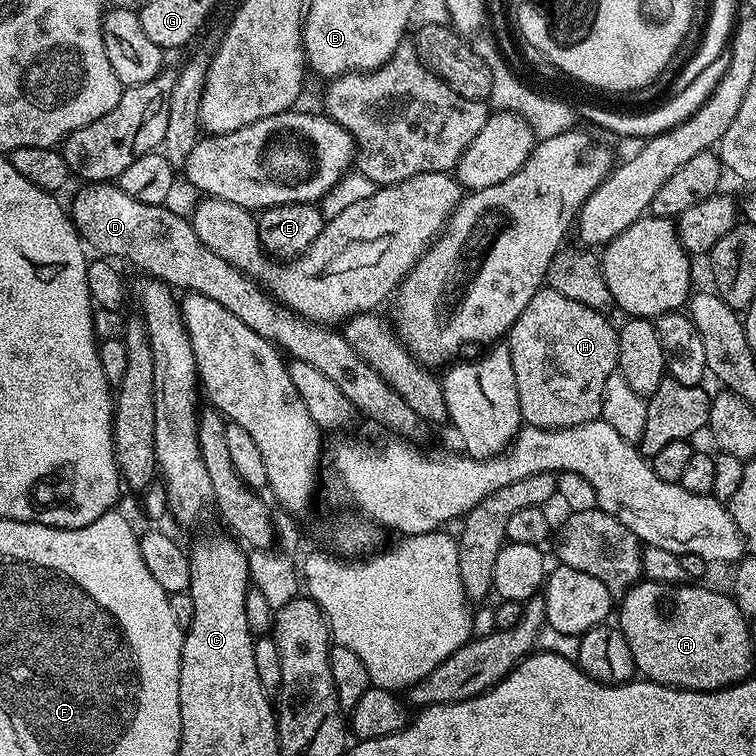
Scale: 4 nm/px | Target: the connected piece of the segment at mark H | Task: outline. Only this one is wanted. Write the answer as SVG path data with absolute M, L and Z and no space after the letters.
M547 286L537 290L534 298L530 298L530 302L526 302L526 310L522 310L522 314L518 314L514 326L508 331L506 343L510 350L510 362L514 362L514 382L518 382L520 419L527 427L569 428L570 426L585 424L591 420L601 419L602 394L606 390L606 378L610 378L610 374L617 371L616 363L618 362L618 338L616 337L618 328L615 323L612 325L607 320L608 318L605 313L590 310L590 306L582 306L582 302L574 302L574 298L566 298L566 294L558 294L558 290Z

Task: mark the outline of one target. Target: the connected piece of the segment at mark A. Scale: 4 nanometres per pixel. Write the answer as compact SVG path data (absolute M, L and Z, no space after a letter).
M644 578L619 597L618 627L643 679L671 688L716 692L753 675L749 617L727 591L715 592L700 584L663 584Z

